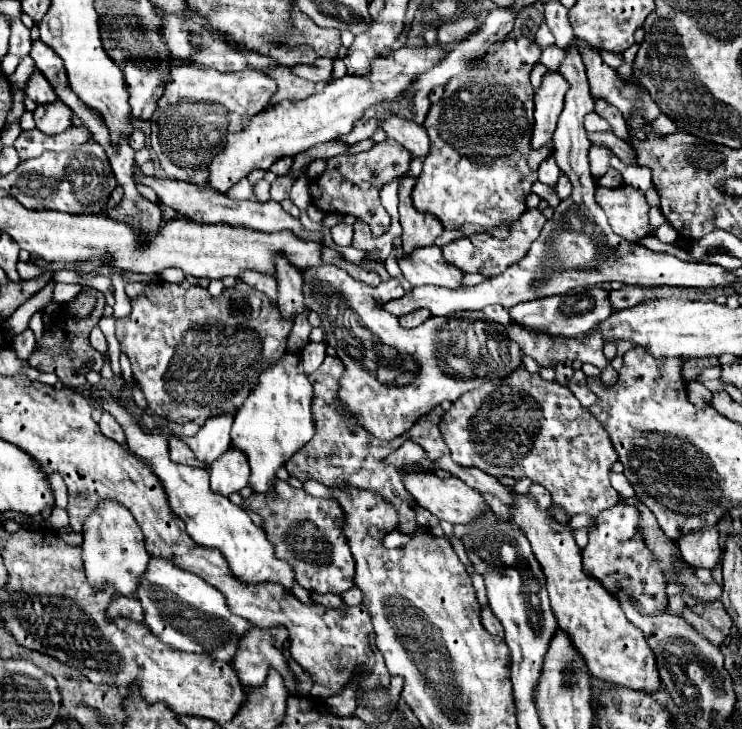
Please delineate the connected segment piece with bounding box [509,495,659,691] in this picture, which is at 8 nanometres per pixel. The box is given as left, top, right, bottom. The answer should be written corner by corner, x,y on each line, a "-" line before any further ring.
519,495
517,509
509,509
515,523
525,531
537,561
543,567
547,577
547,591
551,599
551,609
557,615
559,629
563,629
573,645
583,655
591,675
613,681
631,689
649,689
659,687
659,675
655,669
655,655
645,643
643,633
627,621
619,601
603,589
603,585
585,575
581,563
581,549
573,541
573,533
557,523
549,511
537,509
535,501
527,495

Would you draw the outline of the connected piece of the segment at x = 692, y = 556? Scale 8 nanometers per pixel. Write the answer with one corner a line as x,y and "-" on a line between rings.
709,527
709,529
699,529
693,535
689,533
689,537
677,541
683,561
695,569
705,567
713,571
721,559
721,547
717,543
717,537
719,537
717,527

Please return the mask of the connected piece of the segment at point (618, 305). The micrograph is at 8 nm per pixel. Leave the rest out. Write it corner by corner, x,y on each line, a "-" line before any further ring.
621,287
621,289
609,291
609,303
611,303
611,309
615,311
635,307
643,301
645,301
645,289
641,287

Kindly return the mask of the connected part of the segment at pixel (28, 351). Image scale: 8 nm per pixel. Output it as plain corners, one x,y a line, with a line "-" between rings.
27,329
27,331
23,331
23,333
13,337
13,351
23,361
27,361
33,355
33,351
35,351
35,337
33,337
31,329

